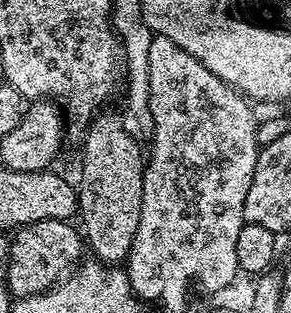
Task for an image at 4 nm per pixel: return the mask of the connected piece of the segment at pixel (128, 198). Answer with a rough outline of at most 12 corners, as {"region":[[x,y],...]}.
{"region":[[114,114],[82,144],[78,218],[91,257],[127,259],[146,160]]}

